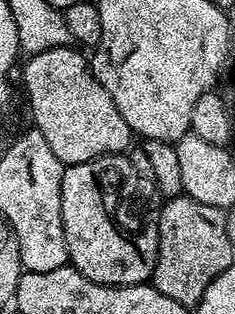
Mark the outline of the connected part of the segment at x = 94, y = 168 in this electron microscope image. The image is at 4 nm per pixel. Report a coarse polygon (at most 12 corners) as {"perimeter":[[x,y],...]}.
{"perimeter":[[109,156],[64,167],[68,260],[103,286],[142,286],[158,232],[112,219]]}

